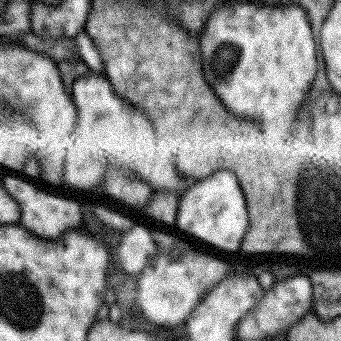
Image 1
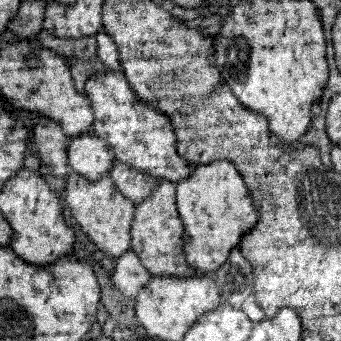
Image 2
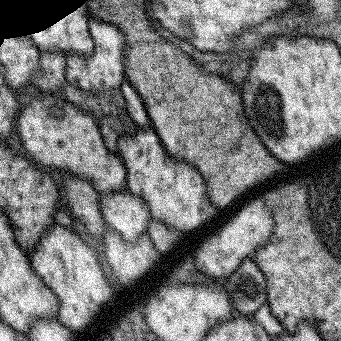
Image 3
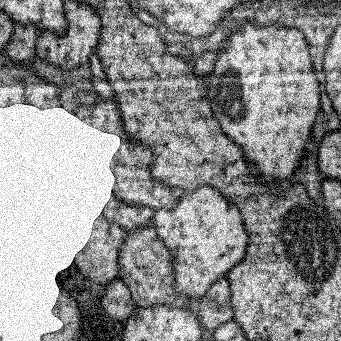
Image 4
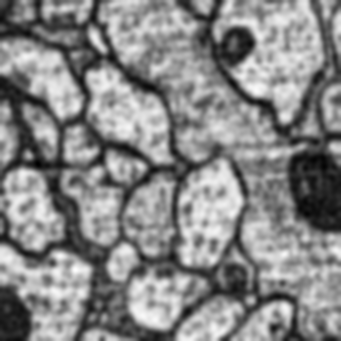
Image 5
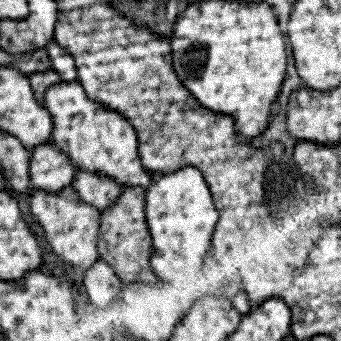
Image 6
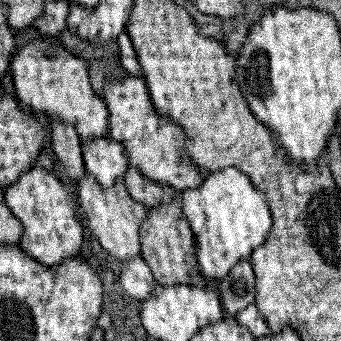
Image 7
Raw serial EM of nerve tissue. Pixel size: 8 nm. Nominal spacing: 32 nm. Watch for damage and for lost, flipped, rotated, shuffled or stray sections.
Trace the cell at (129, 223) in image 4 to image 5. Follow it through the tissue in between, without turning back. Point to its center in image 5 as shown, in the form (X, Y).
(126, 170)

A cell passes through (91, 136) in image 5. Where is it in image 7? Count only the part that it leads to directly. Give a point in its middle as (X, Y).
(107, 160)

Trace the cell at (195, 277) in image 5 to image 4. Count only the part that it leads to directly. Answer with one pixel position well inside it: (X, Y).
(157, 335)

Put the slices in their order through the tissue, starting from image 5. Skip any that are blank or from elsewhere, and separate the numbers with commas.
5, 1, 6, 2, 3, 7, 4

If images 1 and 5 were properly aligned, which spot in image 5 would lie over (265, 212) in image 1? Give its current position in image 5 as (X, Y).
(263, 197)

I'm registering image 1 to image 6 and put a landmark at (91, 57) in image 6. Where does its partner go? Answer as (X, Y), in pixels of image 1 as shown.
(122, 54)

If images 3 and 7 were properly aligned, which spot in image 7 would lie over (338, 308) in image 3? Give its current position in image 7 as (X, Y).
(321, 311)

